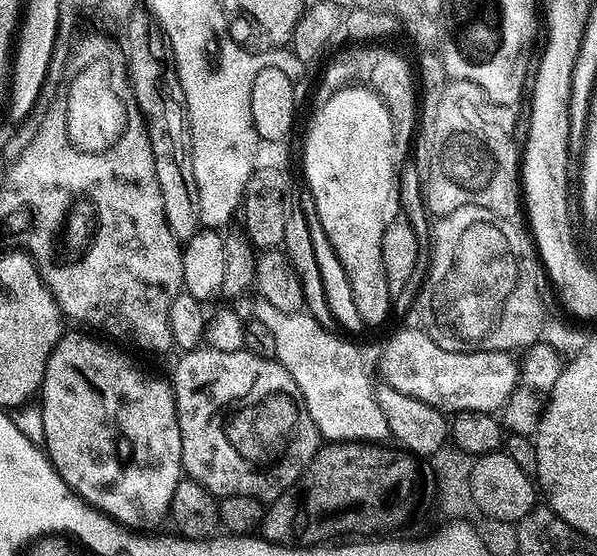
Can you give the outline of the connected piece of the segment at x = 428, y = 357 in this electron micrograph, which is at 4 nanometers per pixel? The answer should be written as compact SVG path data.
M418 326L399 331L379 355L379 375L386 386L397 389L444 413L456 411L502 412L518 386L519 369L514 354L505 351L450 351L441 349Z

